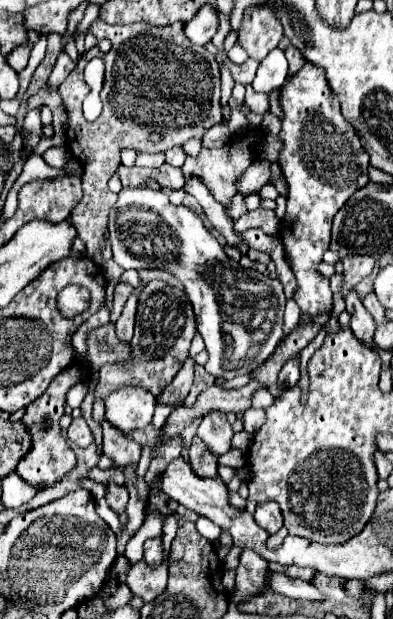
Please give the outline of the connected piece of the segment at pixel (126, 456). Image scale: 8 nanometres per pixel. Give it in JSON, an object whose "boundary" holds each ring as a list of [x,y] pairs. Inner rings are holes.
{"boundary":[[[102,420],[102,432],[104,432],[104,454],[122,466],[138,462],[138,444],[128,438],[124,432],[116,432],[112,424]]]}

